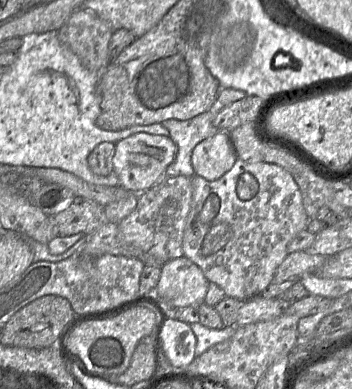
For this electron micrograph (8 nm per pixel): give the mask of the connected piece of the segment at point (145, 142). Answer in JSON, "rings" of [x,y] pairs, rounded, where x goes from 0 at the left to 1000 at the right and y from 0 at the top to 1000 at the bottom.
{"rings":[[[409,339],[384,342],[327,368],[321,424],[338,476],[378,496],[403,496],[474,458],[472,434],[491,416],[503,378],[483,352]]]}

